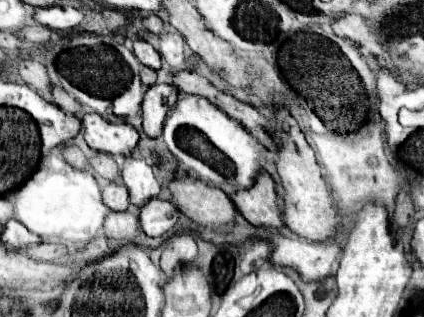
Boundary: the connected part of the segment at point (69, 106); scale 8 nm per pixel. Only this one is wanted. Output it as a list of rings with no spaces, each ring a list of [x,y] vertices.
[[[53,86],[53,100],[55,100],[55,104],[61,108],[61,110],[65,110],[67,114],[75,114],[75,116],[81,116],[83,114],[83,108],[63,90],[63,88],[57,88],[57,86]]]

